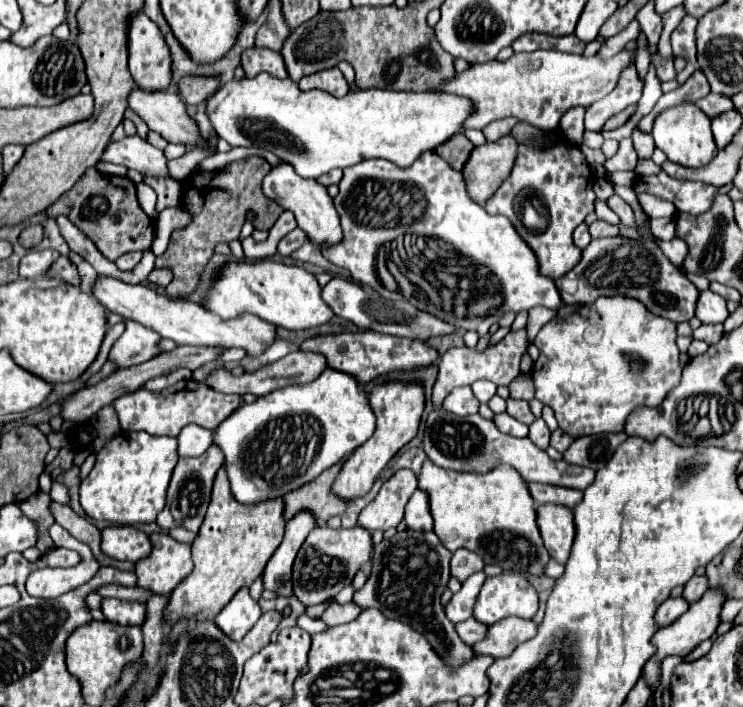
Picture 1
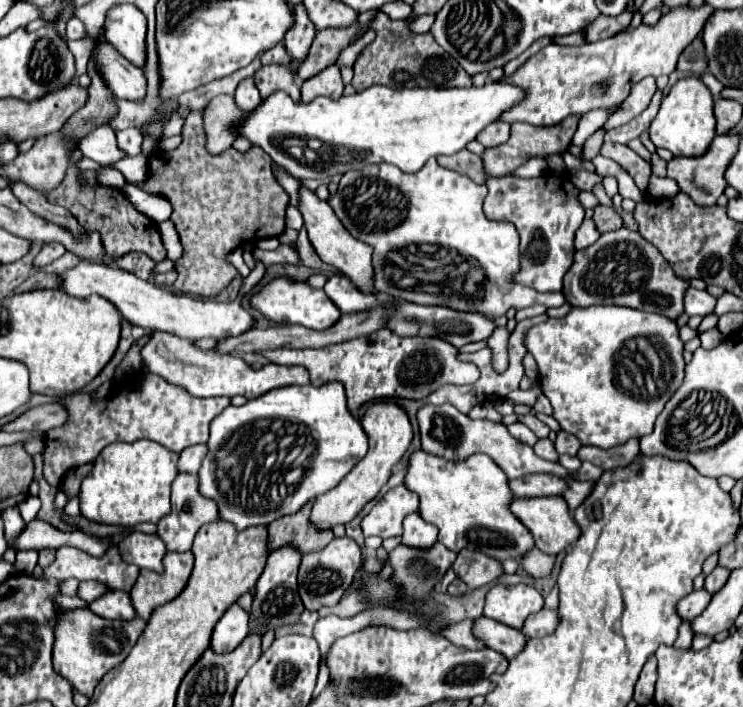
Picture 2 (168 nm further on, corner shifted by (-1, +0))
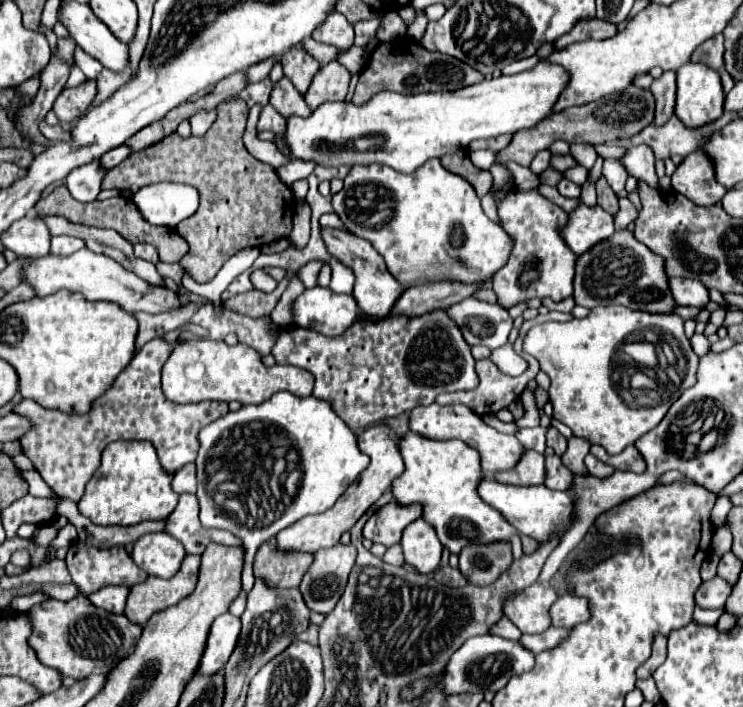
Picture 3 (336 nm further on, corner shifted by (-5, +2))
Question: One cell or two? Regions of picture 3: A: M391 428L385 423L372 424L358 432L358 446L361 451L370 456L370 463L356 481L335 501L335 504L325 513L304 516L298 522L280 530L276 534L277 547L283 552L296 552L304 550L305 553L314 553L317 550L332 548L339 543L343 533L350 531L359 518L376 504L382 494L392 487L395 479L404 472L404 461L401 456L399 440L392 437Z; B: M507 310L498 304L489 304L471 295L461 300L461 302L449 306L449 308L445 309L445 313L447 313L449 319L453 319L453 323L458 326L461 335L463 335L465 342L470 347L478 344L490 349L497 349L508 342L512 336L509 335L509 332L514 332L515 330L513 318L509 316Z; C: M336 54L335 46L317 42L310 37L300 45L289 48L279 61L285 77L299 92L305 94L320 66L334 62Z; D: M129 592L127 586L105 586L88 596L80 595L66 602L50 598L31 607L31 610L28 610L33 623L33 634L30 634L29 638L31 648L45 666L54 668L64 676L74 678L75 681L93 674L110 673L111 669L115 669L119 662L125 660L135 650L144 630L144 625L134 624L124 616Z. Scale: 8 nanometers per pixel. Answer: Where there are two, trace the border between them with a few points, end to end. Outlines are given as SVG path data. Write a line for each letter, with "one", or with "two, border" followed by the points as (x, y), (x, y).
A: one
B: one
C: two, border (303, 43), (304, 49), (320, 65)
D: two, border (88, 596), (97, 607), (123, 615)

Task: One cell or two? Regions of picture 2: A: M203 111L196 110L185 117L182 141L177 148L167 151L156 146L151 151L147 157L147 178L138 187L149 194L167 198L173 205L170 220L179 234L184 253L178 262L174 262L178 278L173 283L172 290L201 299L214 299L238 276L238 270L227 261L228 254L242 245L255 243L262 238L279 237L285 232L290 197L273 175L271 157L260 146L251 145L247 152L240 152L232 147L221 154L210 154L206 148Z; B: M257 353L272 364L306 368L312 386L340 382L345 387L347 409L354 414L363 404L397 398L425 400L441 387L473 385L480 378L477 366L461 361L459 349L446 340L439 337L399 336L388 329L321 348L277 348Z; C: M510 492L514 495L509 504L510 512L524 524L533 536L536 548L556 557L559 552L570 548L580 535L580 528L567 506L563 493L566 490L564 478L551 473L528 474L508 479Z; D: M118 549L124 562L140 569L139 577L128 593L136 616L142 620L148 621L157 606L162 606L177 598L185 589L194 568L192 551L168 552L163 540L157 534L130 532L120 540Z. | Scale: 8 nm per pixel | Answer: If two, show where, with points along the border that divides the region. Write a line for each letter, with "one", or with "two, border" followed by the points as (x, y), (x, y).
A: one
B: one
C: two, border (561, 495), (537, 495), (514, 496)
D: two, border (167, 551), (162, 559), (161, 573), (140, 570)

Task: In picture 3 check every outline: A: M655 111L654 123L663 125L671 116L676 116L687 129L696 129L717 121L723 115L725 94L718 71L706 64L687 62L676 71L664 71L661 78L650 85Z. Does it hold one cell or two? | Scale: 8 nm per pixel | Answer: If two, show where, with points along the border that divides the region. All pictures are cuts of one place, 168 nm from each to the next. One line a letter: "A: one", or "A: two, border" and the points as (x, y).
A: two, border (676, 71), (675, 93), (674, 114)

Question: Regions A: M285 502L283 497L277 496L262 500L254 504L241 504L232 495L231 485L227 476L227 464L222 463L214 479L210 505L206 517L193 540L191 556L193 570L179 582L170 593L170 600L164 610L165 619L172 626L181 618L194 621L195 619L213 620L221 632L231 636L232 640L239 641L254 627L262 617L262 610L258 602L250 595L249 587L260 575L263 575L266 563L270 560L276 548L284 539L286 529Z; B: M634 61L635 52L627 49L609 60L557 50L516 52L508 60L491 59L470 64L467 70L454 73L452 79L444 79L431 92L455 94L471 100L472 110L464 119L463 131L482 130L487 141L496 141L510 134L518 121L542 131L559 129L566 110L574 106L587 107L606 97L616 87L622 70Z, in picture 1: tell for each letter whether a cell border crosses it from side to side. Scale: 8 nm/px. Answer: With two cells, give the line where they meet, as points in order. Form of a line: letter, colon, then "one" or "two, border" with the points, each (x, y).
A: two, border (248, 587), (241, 587), (219, 610), (215, 620)
B: two, border (518, 120), (514, 116), (501, 117), (492, 120), (482, 130)

